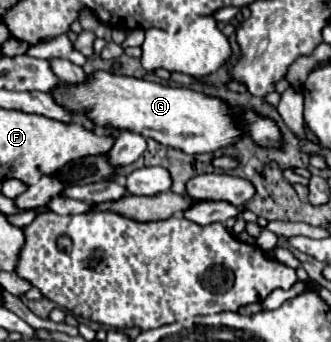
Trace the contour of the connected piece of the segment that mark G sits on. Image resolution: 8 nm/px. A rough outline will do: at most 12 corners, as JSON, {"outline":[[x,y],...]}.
{"outline":[[92,72],[52,98],[186,154],[232,144],[220,98]]}

